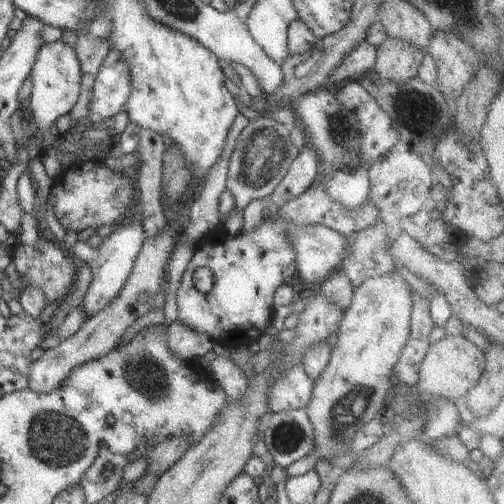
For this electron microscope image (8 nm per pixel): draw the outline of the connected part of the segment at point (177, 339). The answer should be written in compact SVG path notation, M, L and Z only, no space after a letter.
M180 319L169 326L169 349L180 360L186 356L202 357L208 350L213 350L214 343L209 334L188 326Z

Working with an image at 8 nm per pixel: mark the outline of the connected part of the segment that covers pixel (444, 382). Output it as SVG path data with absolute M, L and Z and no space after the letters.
M446 335L430 344L419 368L418 393L436 395L461 405L467 392L478 382L484 372L485 353L462 335Z

